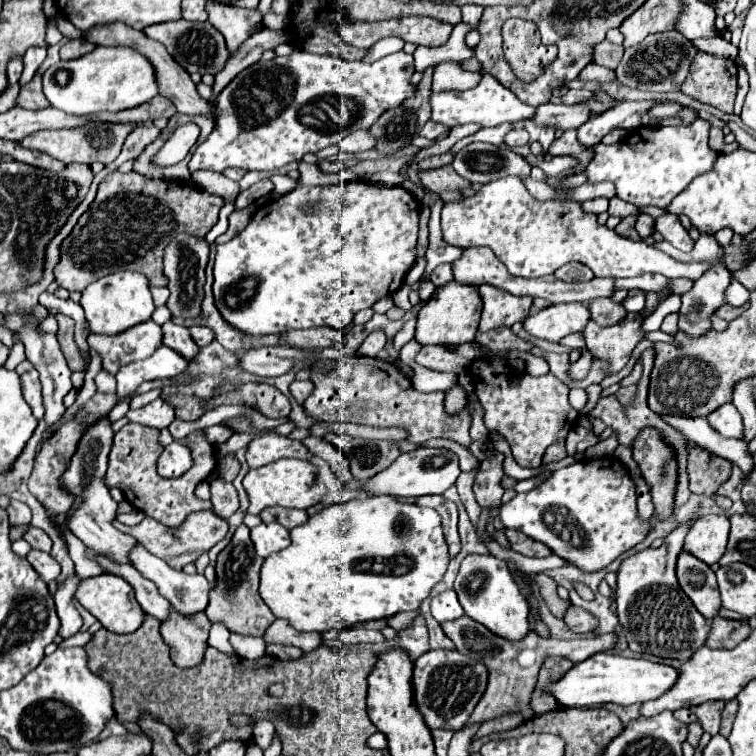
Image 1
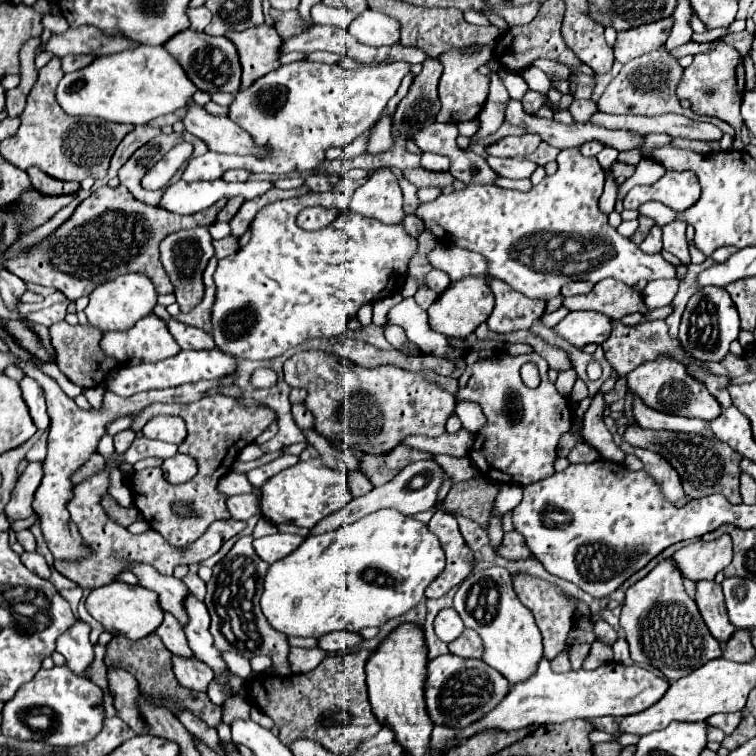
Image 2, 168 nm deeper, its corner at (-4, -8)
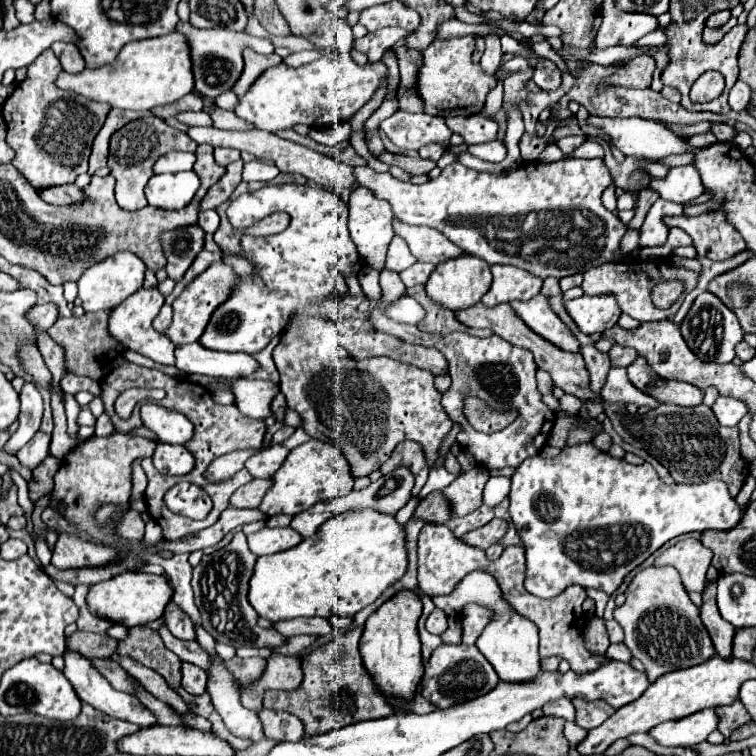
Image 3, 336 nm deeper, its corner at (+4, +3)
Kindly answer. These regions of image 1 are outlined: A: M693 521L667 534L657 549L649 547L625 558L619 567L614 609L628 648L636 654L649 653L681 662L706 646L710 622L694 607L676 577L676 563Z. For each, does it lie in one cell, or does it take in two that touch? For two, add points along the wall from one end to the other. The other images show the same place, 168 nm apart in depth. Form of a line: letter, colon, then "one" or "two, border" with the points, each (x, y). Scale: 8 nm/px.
A: one

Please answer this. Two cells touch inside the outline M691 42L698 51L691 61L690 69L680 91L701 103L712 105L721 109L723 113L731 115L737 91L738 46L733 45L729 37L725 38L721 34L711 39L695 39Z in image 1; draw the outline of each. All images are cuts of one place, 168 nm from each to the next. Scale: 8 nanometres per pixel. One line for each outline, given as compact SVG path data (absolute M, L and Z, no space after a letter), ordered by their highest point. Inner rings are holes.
M721 34L711 39L695 39L691 42L698 51L704 51L724 59L736 60L738 57L738 46L733 45L729 37L725 38Z
M697 51L680 91L731 115L736 99L737 71L736 60Z

